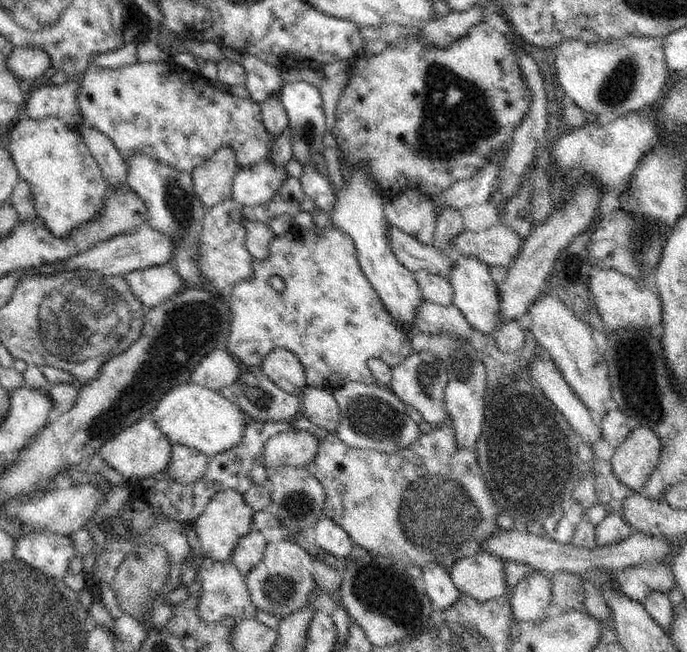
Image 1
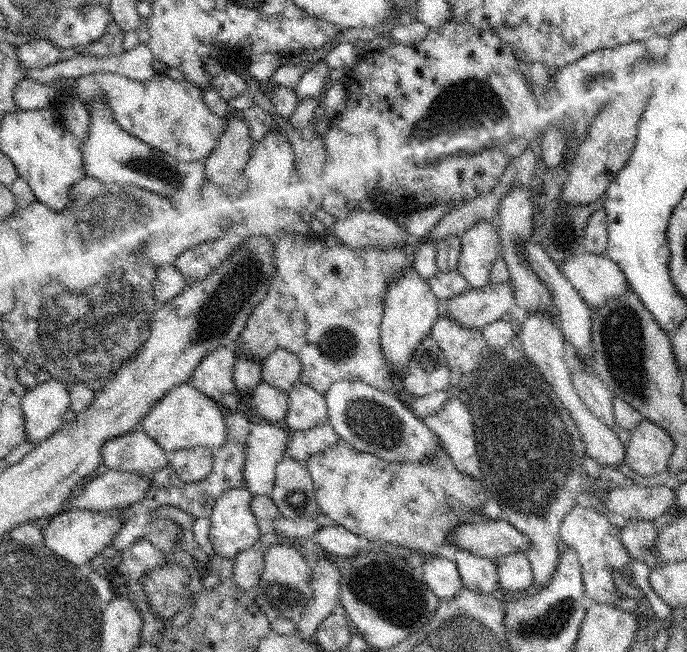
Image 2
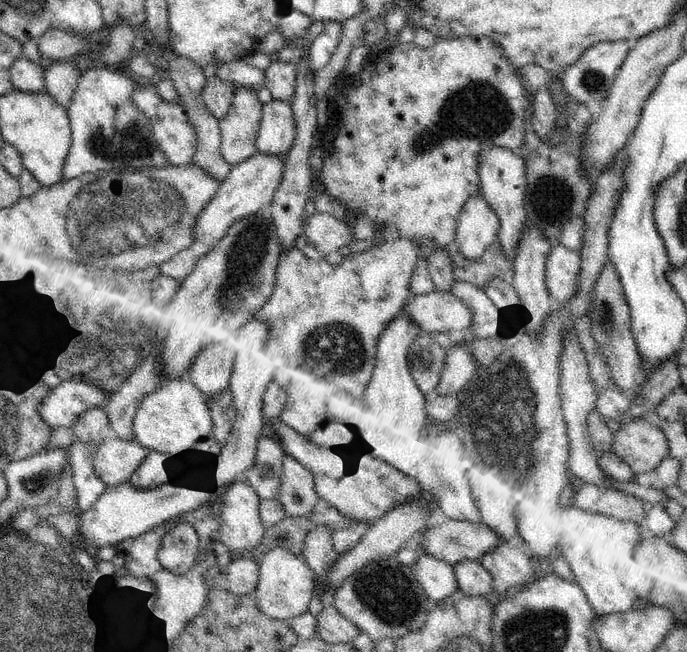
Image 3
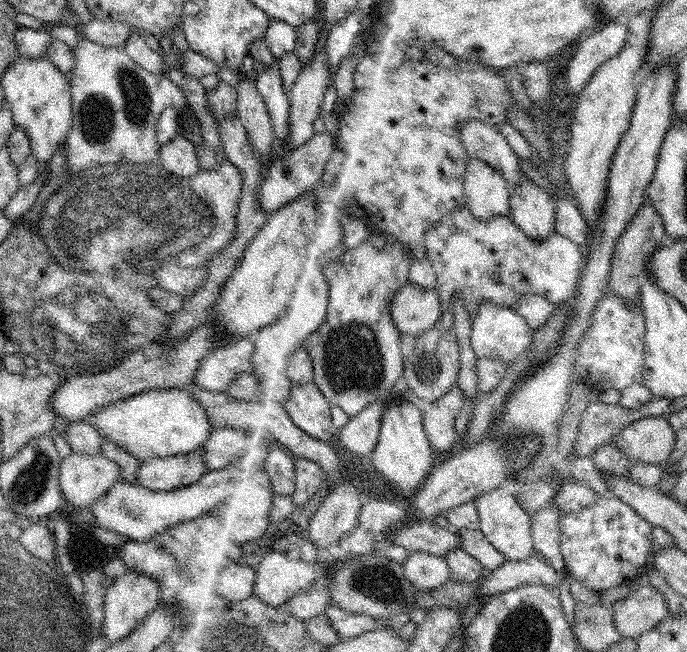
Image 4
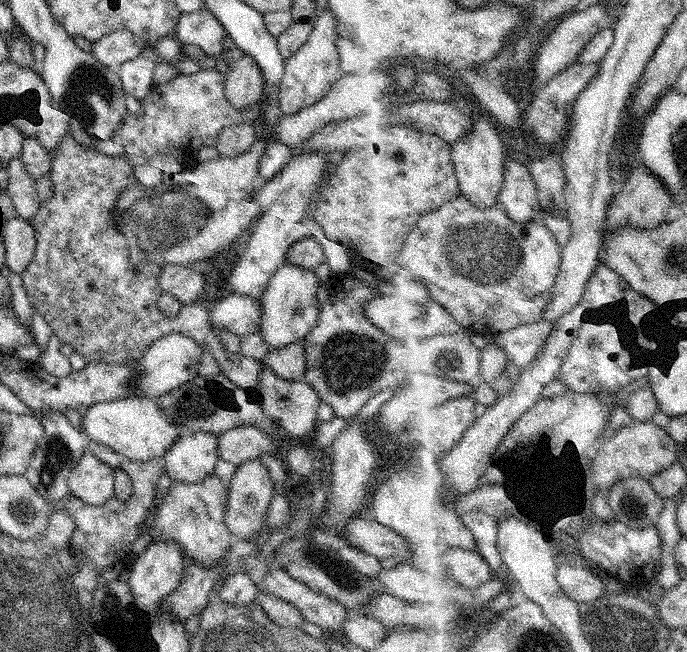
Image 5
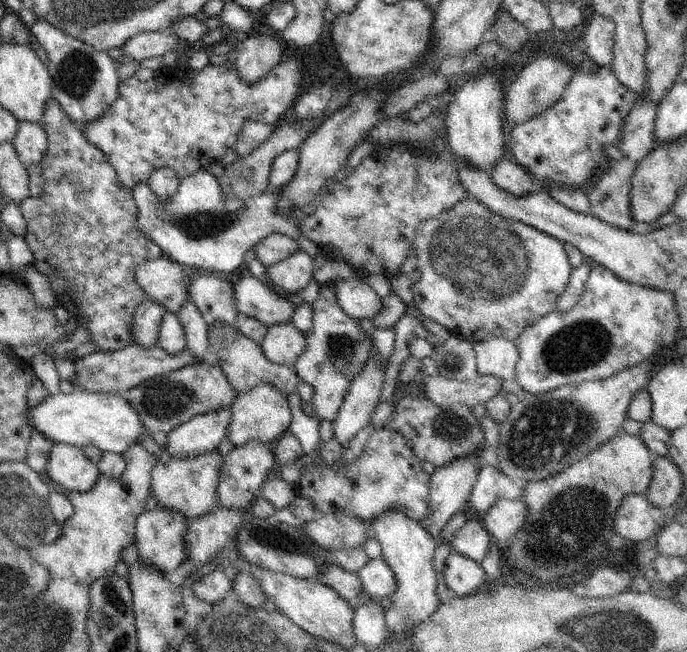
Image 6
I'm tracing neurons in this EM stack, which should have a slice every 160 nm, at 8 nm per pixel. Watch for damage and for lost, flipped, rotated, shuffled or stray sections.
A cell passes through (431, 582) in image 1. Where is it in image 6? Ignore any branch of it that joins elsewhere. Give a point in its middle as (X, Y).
(378, 580)

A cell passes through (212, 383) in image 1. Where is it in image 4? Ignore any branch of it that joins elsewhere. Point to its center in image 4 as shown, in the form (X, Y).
(219, 369)

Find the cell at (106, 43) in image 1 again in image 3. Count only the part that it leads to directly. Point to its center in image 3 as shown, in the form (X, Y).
(22, 5)

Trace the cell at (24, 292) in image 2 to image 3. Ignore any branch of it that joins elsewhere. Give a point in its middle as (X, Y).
(94, 326)

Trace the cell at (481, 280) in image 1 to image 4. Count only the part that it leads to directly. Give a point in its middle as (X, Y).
(487, 191)

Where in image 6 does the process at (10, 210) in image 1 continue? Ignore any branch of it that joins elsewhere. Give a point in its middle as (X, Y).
(13, 178)

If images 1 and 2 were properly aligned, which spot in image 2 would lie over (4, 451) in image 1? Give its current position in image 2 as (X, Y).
(8, 455)

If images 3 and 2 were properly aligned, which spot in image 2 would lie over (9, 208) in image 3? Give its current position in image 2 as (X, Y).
(9, 212)

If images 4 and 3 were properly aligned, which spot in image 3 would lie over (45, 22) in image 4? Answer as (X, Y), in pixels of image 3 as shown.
(29, 37)

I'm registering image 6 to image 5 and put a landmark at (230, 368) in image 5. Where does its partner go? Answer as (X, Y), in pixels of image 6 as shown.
(220, 359)

